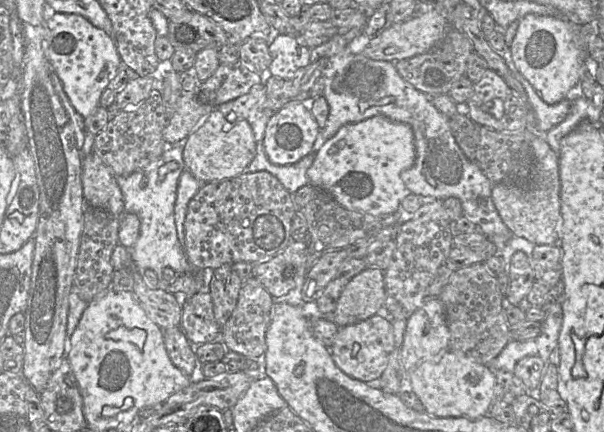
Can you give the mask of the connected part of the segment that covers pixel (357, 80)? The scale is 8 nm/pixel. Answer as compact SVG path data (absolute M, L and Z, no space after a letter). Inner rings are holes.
M346 47L327 59L327 67L324 68L324 96L329 105L328 119L322 129L323 135L326 137L325 141L333 137L342 126L358 123L375 116L383 116L389 120L409 125L414 133L416 160L411 168L401 173L401 178L408 191L425 198L445 200L454 197L459 199L462 214L496 245L498 252L502 252L513 235L502 221L494 205L492 183L474 163L467 159L457 144L448 121L436 109L430 97L404 80L398 73L395 63L373 60L363 52L351 53Z

